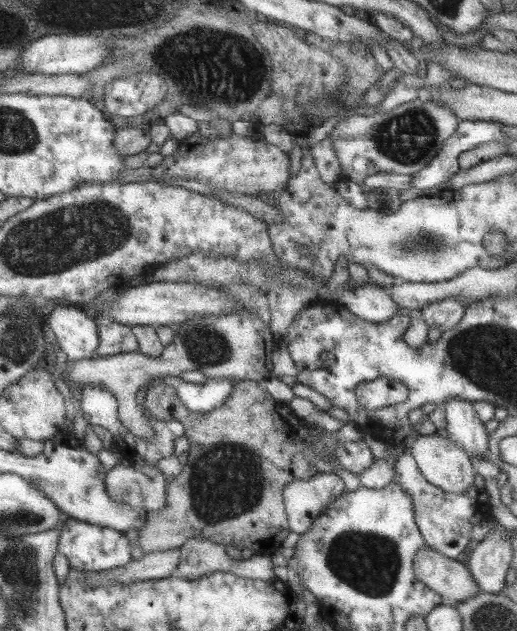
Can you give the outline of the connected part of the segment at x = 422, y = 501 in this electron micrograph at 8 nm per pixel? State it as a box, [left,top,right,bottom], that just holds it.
[392,451,491,560]

